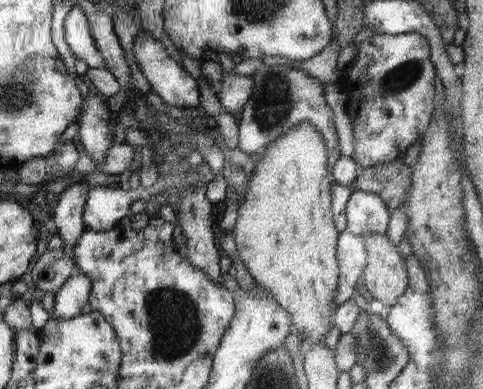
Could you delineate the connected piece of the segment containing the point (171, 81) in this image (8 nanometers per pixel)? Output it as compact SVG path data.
M145 31L134 36L133 58L137 68L143 72L147 82L151 85L150 91L158 94L168 105L181 109L197 107L201 104L202 93L199 92L198 81L190 73L185 72L167 52L159 40L153 38L150 32Z

